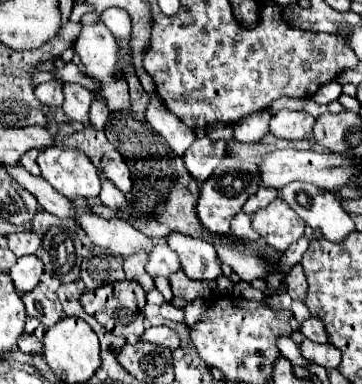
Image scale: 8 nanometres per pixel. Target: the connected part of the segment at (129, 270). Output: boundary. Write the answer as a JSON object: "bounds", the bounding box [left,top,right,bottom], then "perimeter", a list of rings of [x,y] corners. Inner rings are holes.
{"bounds":[124,251,154,291],"perimeter":[[[144,251],[126,257],[124,259],[124,273],[126,273],[126,279],[136,279],[138,283],[142,283],[144,291],[152,291],[154,289],[154,281],[144,269],[146,267],[146,259],[148,259],[148,253],[144,253]]]}

